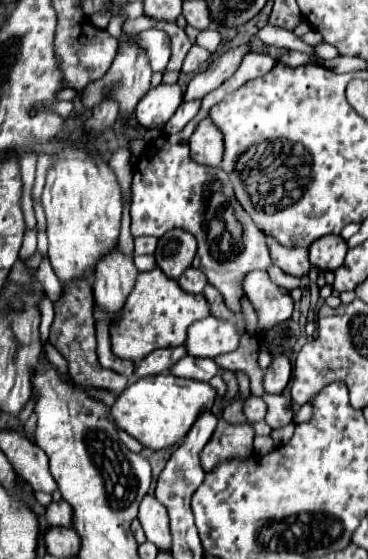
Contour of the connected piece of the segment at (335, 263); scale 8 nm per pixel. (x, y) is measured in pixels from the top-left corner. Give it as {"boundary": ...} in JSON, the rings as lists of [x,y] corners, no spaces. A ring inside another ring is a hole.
{"boundary":[[[324,235],[310,245],[310,263],[322,271],[334,271],[344,263],[348,245],[340,235]]]}

